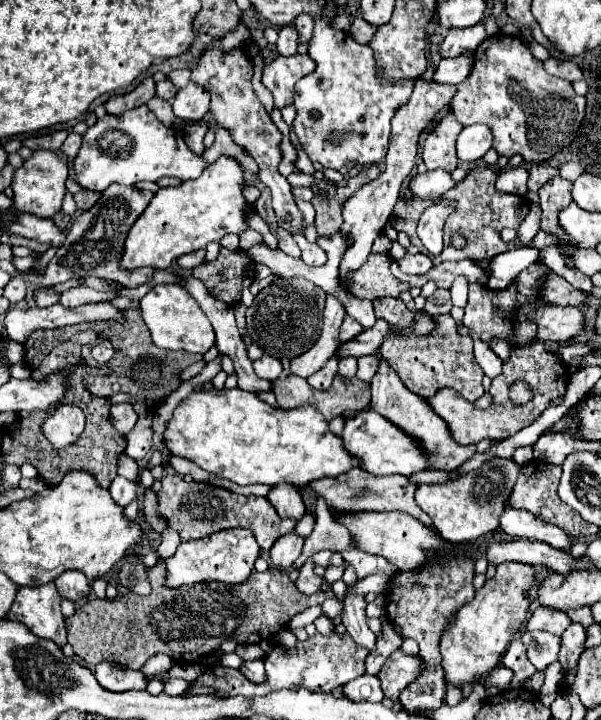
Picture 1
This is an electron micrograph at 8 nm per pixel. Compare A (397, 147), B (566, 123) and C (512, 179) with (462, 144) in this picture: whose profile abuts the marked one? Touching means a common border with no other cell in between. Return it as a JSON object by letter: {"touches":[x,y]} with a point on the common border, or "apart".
{"A":"apart","B":{"touches":[487,126]},"C":"apart"}

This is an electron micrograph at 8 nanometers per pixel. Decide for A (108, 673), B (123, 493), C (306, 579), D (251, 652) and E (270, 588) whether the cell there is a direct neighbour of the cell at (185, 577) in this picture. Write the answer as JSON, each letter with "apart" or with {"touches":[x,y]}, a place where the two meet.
{"A":"apart","B":"apart","C":"apart","D":"apart","E":{"touches":[201,581]}}

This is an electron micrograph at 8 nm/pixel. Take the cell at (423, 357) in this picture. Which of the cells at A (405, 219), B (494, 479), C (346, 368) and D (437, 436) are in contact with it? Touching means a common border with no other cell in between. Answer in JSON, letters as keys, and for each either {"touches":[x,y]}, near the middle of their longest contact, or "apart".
{"A":"apart","B":"apart","C":"apart","D":{"touches":[400,378]}}

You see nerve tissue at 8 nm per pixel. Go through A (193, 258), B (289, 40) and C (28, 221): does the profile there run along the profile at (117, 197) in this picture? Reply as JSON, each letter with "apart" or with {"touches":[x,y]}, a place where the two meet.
{"A":"apart","B":"apart","C":{"touches":[64,240]}}

